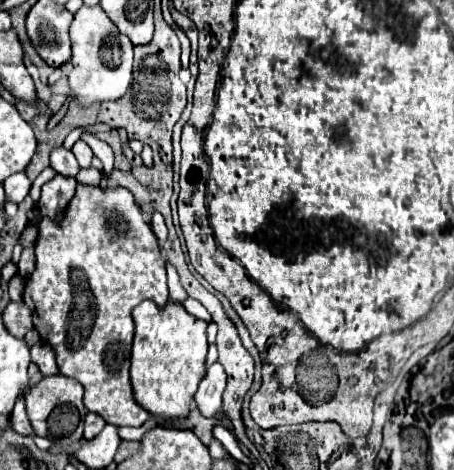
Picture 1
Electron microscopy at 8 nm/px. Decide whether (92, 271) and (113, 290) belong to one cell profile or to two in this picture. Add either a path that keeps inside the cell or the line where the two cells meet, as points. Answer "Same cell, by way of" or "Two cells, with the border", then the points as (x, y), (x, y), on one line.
Same cell, by way of (107, 280)

